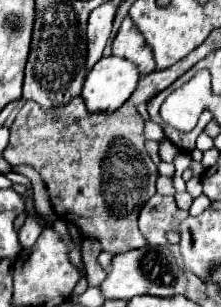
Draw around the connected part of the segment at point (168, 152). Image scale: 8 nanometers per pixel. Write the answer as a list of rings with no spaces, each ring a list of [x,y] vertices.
[[[163,139],[161,141],[161,159],[165,161],[165,163],[175,163],[175,159],[177,159],[177,155],[181,153],[169,139]]]

